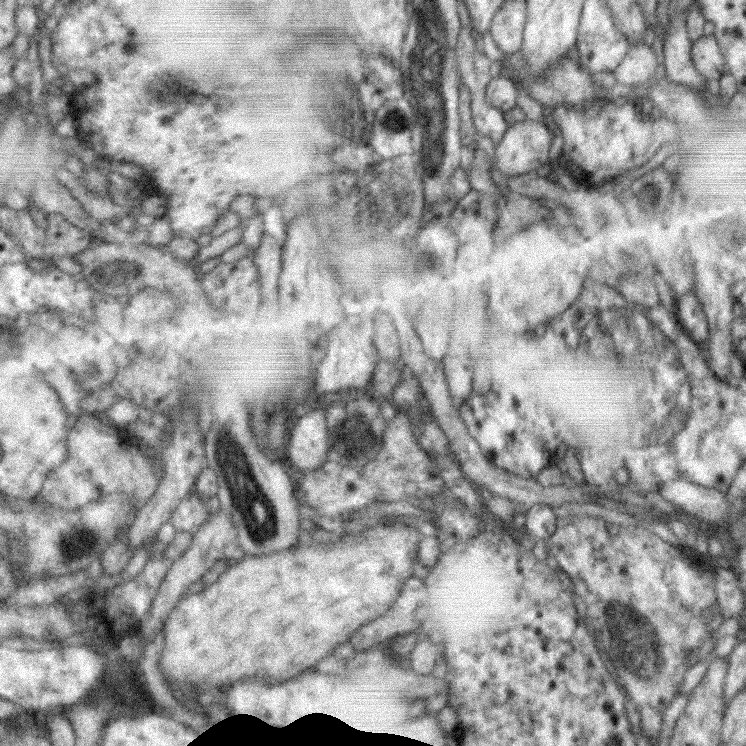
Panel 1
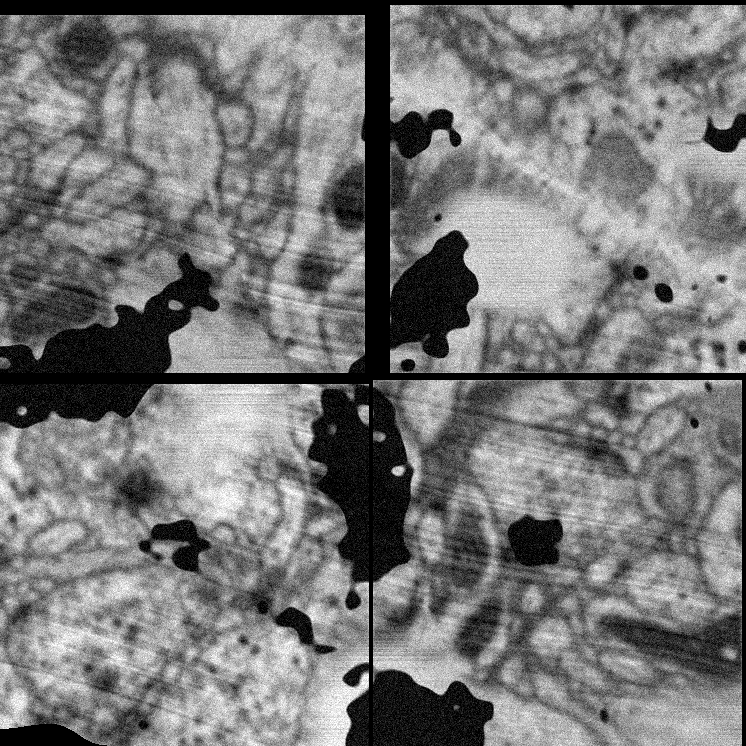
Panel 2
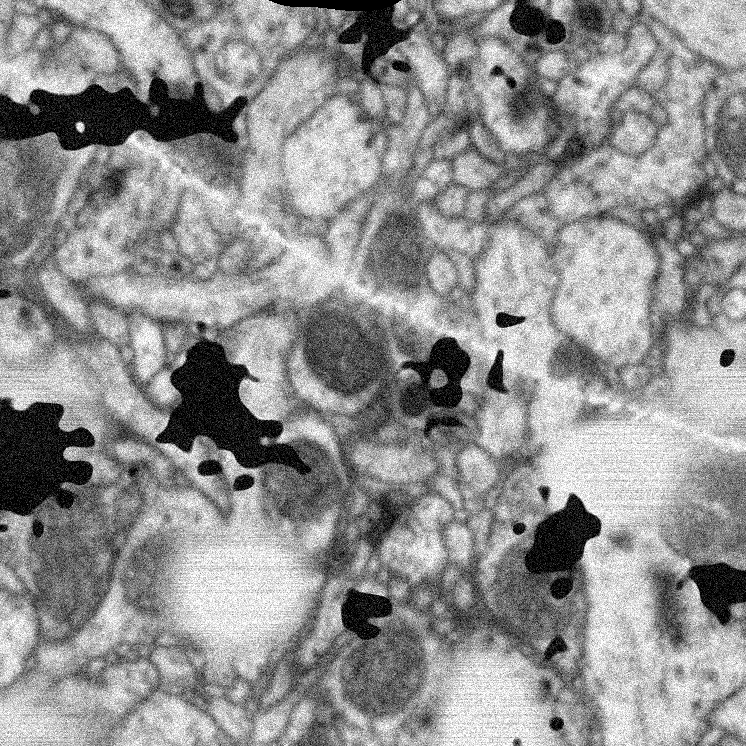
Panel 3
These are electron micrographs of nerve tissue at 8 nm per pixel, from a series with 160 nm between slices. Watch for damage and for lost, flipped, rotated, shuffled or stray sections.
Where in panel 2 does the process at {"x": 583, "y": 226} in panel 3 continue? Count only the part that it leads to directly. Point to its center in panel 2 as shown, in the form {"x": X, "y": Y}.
{"x": 60, "y": 459}

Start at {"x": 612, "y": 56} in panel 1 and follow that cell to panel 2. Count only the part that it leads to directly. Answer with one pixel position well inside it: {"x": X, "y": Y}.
{"x": 114, "y": 102}

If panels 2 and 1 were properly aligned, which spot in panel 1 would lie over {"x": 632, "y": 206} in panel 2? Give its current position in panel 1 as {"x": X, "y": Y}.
{"x": 147, "y": 117}

